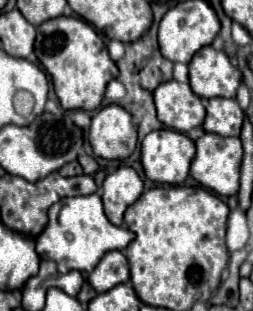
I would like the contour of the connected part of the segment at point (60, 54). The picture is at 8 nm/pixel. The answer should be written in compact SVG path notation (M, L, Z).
M58 16L42 22L34 52L50 74L54 92L66 110L96 110L102 104L108 82L118 76L118 68L110 60L104 40L86 20L76 16Z

